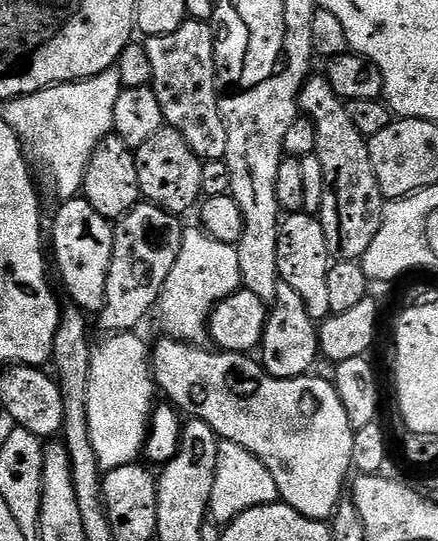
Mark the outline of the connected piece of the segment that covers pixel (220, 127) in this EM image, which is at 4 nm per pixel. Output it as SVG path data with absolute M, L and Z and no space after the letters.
M188 18L181 29L150 36L145 43L153 65L150 87L157 93L163 122L177 129L177 133L185 137L189 149L193 149L196 157L204 161L227 158L227 134L219 108L219 86L215 72L217 35L211 32L211 25L207 21Z

